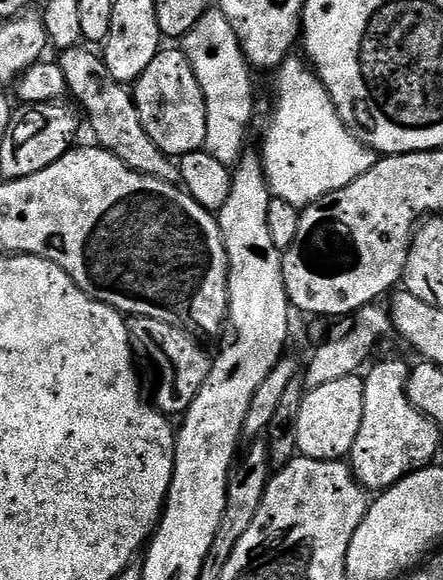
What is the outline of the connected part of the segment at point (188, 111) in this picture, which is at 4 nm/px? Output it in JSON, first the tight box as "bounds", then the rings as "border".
{"bounds":[133,49,208,158],"border":[[[162,49],[133,86],[133,99],[142,126],[167,156],[178,158],[198,152],[205,146],[208,133],[207,107],[192,64],[182,49]]]}

